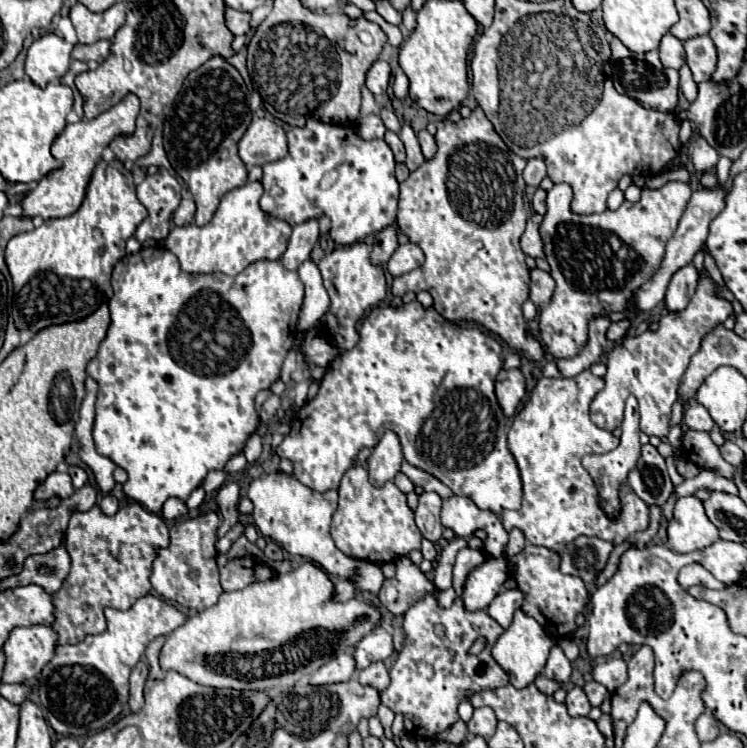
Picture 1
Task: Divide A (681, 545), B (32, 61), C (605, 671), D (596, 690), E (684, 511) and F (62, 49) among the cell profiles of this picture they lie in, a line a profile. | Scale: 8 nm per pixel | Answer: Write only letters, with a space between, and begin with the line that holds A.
A E
B F
C
D

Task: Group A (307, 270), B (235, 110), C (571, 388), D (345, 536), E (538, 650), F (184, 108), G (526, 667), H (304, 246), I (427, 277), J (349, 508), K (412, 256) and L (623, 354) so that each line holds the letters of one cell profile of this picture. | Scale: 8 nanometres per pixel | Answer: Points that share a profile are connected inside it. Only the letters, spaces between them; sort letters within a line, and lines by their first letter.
A
B F
C
D J
E G
H
I
K
L

